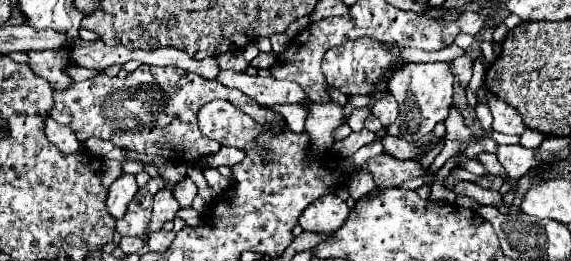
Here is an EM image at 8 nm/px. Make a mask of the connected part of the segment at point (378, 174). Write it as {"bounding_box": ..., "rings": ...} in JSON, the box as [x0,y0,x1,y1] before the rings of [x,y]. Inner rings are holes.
{"bounding_box":[362,153,426,189],"rings":[[[386,153],[372,157],[362,165],[362,171],[368,171],[380,189],[390,189],[390,187],[400,187],[408,179],[424,177],[426,171],[420,169],[416,161],[400,161],[394,159]]]}

